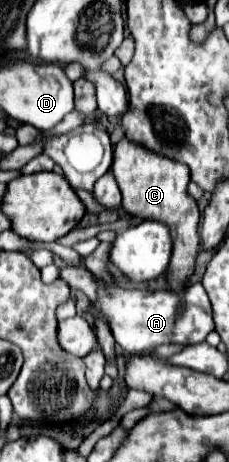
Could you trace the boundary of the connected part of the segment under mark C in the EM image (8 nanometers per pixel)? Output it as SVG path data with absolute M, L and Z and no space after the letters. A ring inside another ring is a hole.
M121 137L113 151L113 175L119 183L123 195L123 207L133 217L163 221L171 229L173 237L173 255L169 263L169 285L175 291L183 289L183 281L193 273L195 257L199 251L199 207L195 199L187 195L189 185L189 169L179 161L169 161L169 157L161 157L159 153L149 153L139 143L133 143L129 137Z

